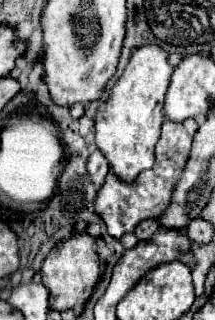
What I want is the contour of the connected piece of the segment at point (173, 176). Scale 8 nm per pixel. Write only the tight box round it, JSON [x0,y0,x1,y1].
[94,118,198,238]

